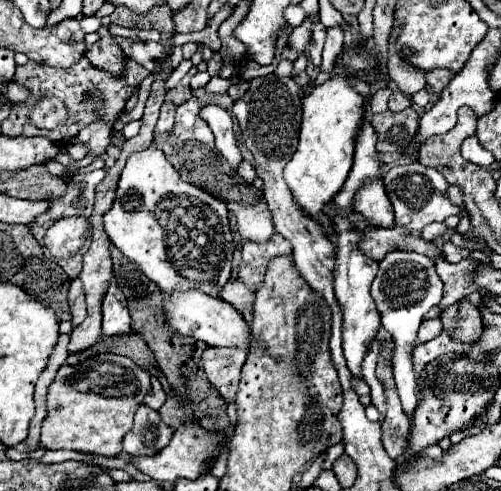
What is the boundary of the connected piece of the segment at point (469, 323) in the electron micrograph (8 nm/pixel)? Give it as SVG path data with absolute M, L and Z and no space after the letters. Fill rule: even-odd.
M469 297L459 299L457 307L459 307L457 325L449 329L449 335L459 343L477 343L483 333L483 321L479 309L473 303L469 303Z

